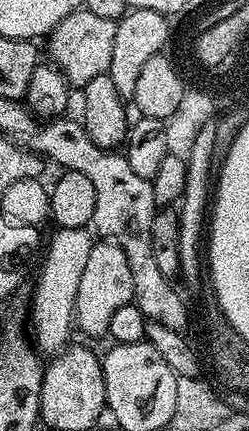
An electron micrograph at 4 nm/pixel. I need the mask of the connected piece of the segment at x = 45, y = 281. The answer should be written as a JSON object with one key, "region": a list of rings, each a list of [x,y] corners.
{"region":[[[85,227],[80,229],[57,228],[50,239],[50,248],[46,251],[46,260],[42,263],[42,272],[38,275],[38,284],[34,287],[34,308],[30,315],[34,318],[33,338],[39,352],[57,353],[71,342],[70,330],[75,330],[74,306],[76,289],[80,289],[80,276],[88,262],[88,253],[92,253],[95,240],[90,239],[91,232]]]}

